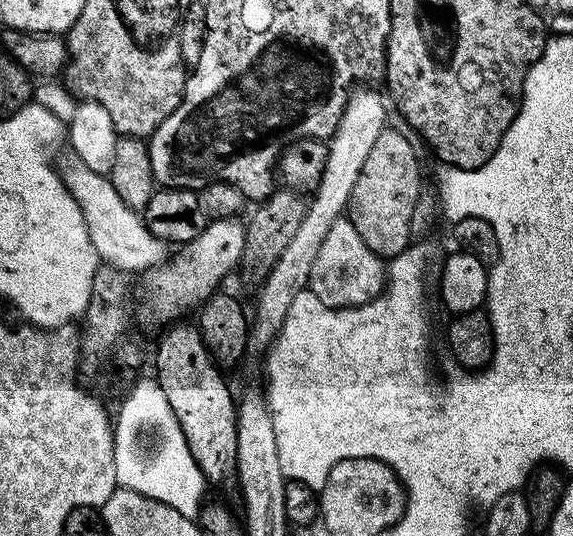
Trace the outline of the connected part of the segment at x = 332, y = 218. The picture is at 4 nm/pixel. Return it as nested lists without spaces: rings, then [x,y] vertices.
[[[363,87],[354,90],[349,96],[345,111],[338,121],[337,131],[329,139],[322,177],[315,188],[315,196],[308,202],[308,211],[288,246],[285,247],[267,276],[263,279],[262,289],[257,299],[257,311],[253,313],[253,320],[249,329],[249,343],[251,347],[264,350],[268,348],[285,321],[293,301],[300,293],[308,288],[309,273],[312,271],[313,261],[320,251],[325,235],[332,229],[337,217],[342,216],[351,200],[353,183],[361,175],[361,167],[365,165],[366,156],[377,143],[377,135],[386,128],[387,111],[382,97],[373,87]]]

